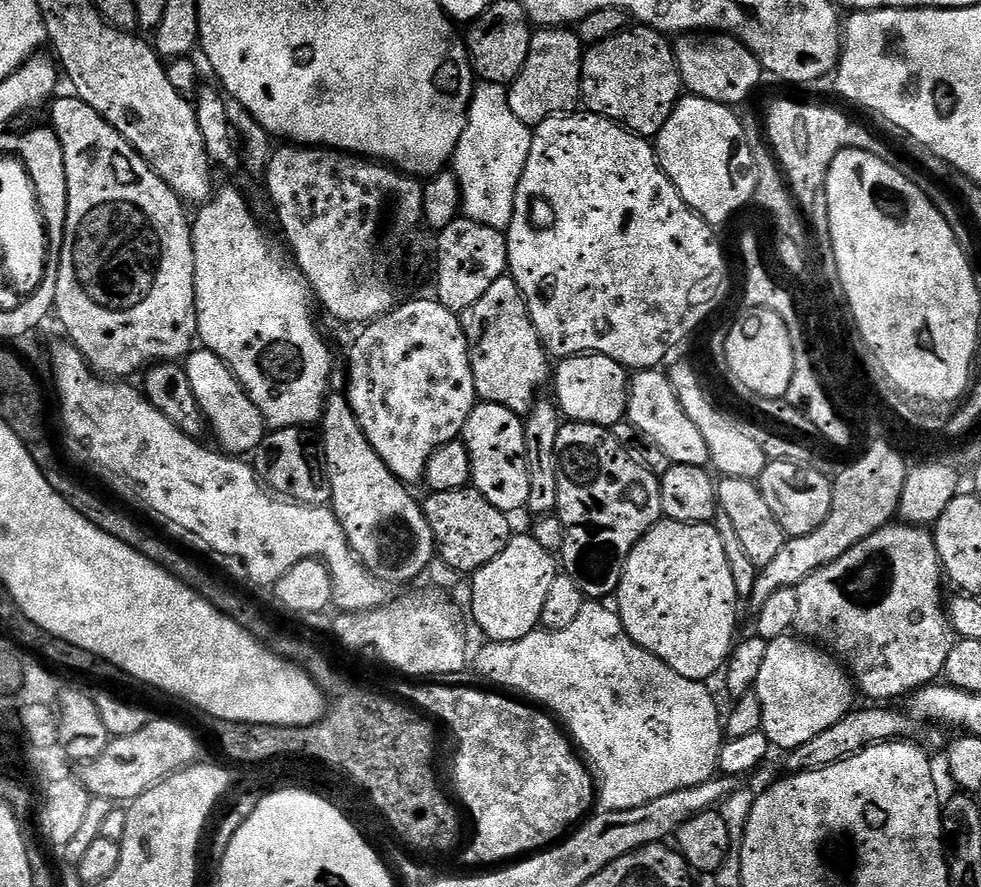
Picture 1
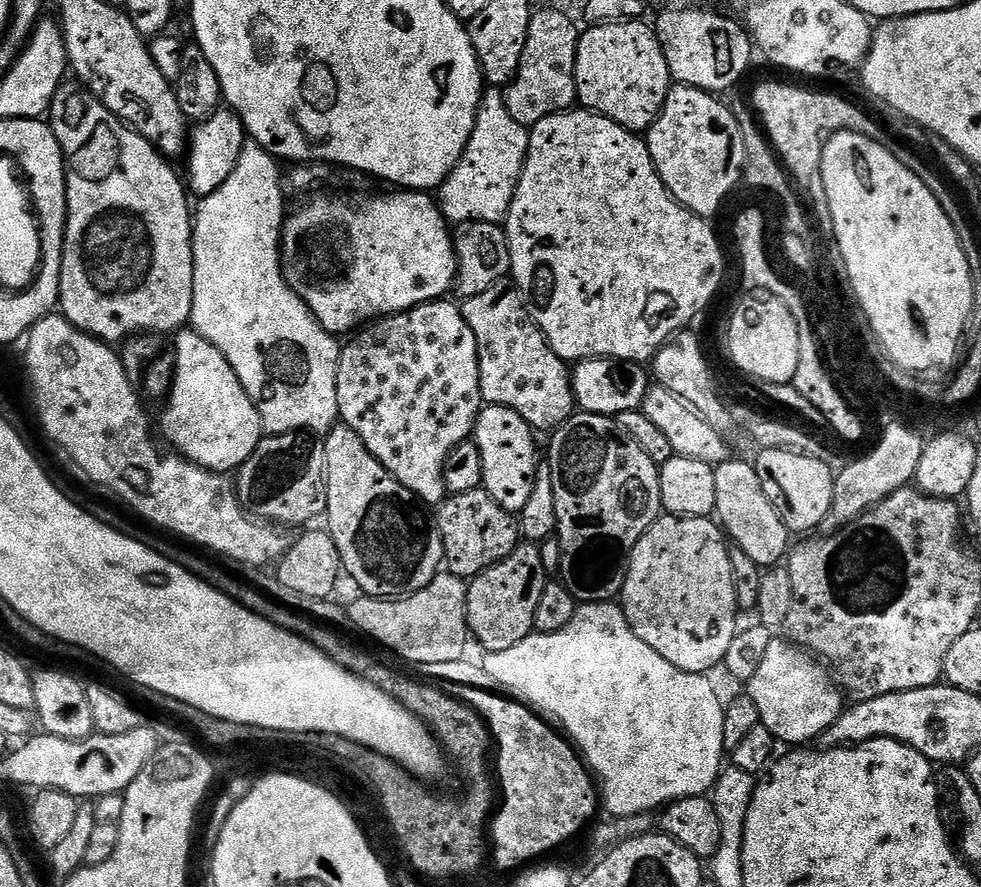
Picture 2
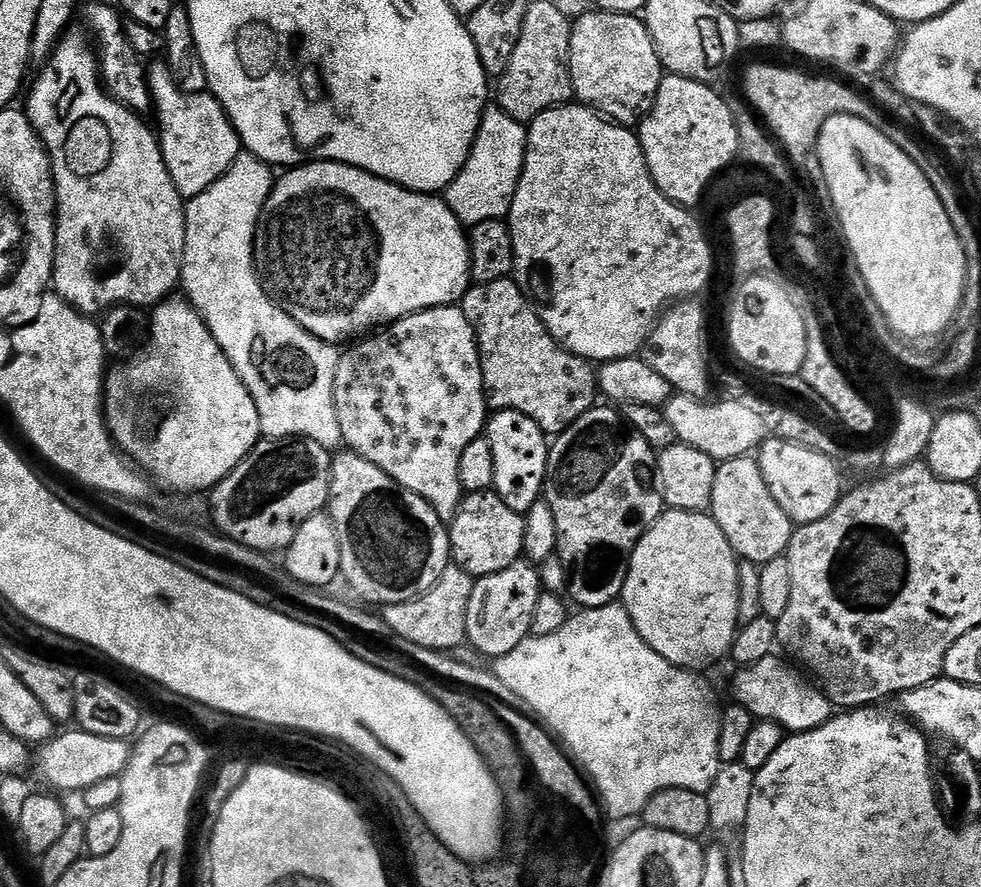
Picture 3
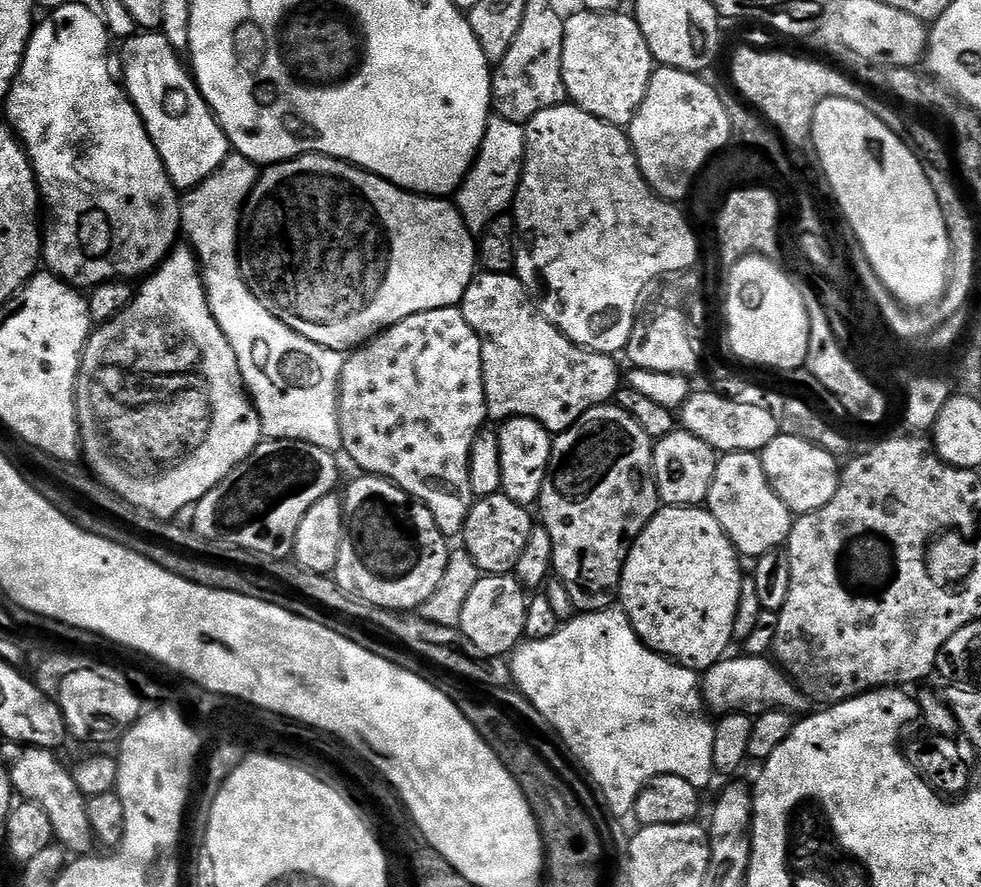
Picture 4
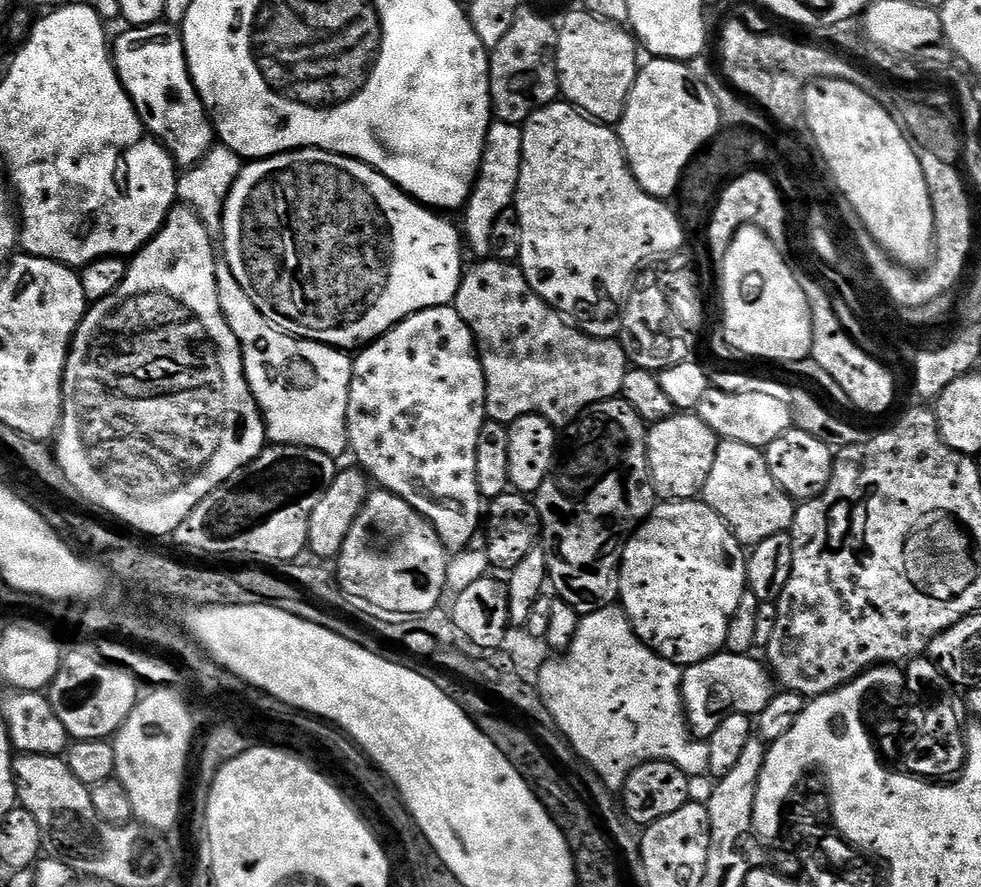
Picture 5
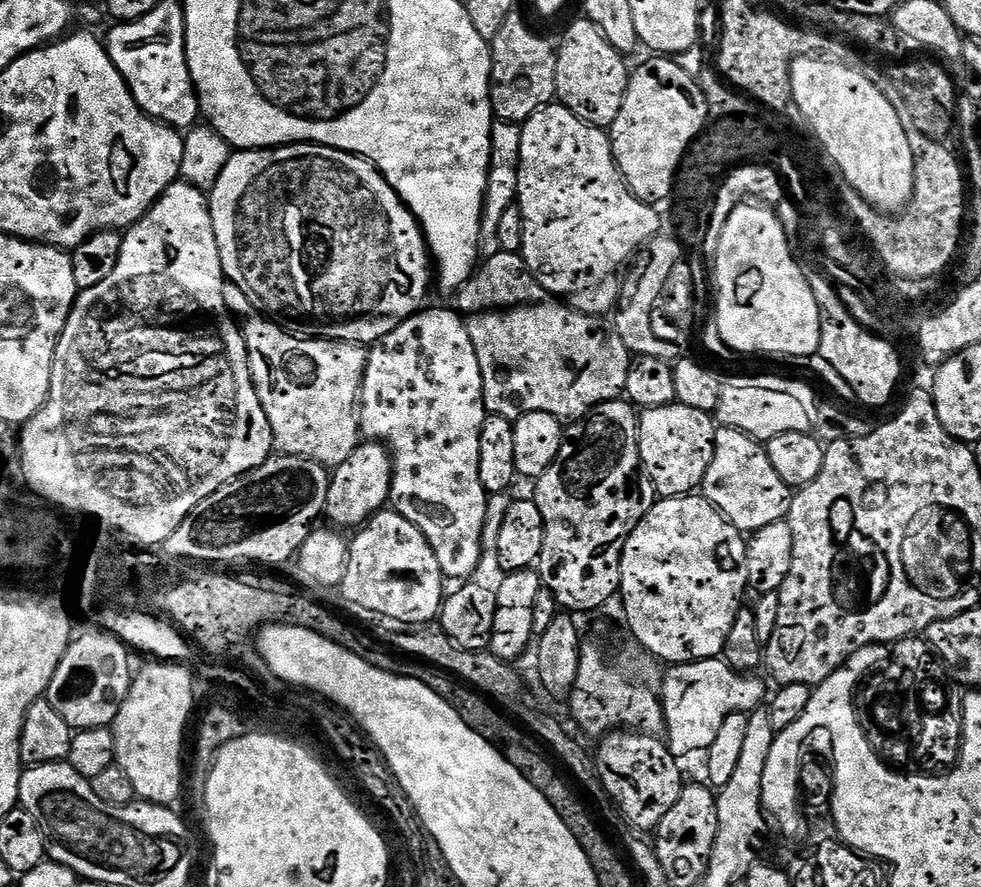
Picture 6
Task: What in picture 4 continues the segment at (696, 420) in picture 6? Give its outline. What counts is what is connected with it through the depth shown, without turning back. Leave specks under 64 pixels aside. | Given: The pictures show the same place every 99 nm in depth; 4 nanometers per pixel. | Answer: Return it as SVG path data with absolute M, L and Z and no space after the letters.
M677 430L655 441L652 446L652 477L656 479L656 489L661 505L670 508L694 508L703 505L710 494L714 482L714 470L718 453L702 438Z

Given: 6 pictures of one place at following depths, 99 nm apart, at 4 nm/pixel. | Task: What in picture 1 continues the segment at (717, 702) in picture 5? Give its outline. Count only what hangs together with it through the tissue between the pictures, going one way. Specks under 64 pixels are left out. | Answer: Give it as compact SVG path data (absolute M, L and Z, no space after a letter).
M795 635L779 636L768 641L766 658L762 661L762 670L758 670L758 678L754 689L758 702L762 702L761 729L766 734L769 745L789 752L802 746L815 735L828 730L853 709L856 688L851 675L831 653L820 649Z

